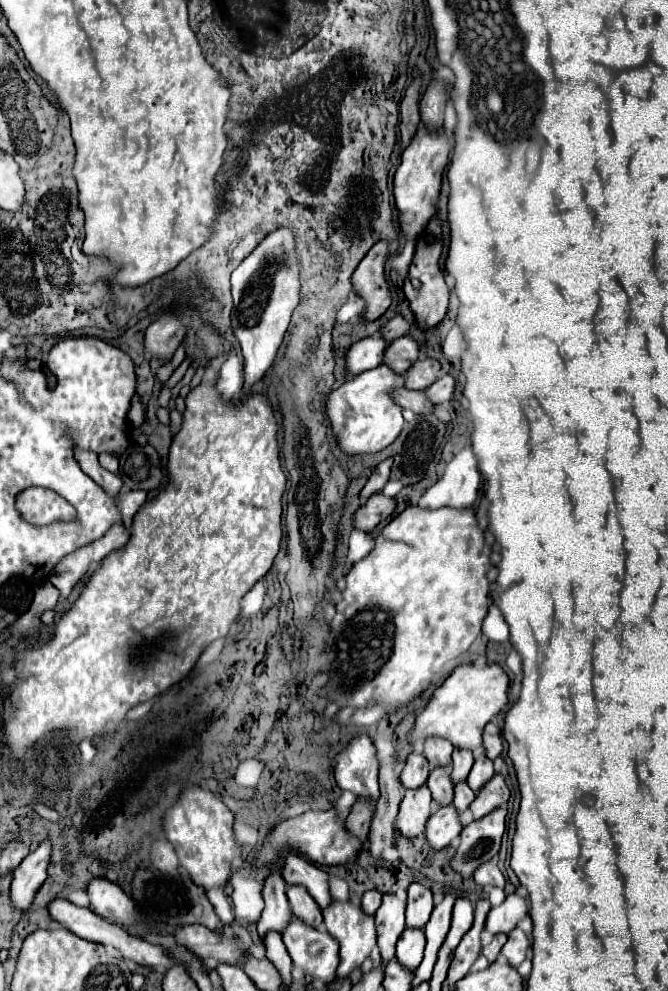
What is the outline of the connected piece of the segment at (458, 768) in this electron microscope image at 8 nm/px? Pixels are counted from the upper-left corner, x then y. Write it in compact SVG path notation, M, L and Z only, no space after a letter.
M453 750L453 762L451 762L451 782L463 782L469 776L469 770L473 766L473 754L469 750Z

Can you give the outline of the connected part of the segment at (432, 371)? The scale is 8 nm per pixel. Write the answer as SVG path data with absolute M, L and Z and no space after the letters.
M419 358L407 372L405 372L405 388L409 390L425 390L435 382L441 374L441 364L435 358Z

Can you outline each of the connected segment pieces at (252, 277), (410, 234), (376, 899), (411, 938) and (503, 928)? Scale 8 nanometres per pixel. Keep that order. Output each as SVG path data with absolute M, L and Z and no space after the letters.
M289 228L273 230L231 274L233 312L231 326L243 356L243 390L249 390L271 368L287 332L291 312L299 304L299 266L295 240Z
M417 130L415 138L401 154L401 166L397 168L393 180L395 184L393 196L395 196L395 208L399 212L399 226L407 240L415 240L423 232L431 216L435 214L435 200L439 198L441 180L447 166L451 144L453 142L445 136L443 130L439 130L439 134L423 134L423 130Z
M369 890L369 892L365 892L363 894L363 898L361 898L361 910L365 912L365 914L375 914L375 910L379 908L379 902L381 902L381 894L377 892L377 890Z
M405 928L397 942L397 954L395 958L405 970L417 970L417 966L423 960L423 948L425 948L425 934L423 930L411 930Z
M509 894L501 906L491 908L491 912L487 914L485 930L491 934L509 934L517 926L517 922L527 916L527 912L529 908L525 898L521 898L519 894Z

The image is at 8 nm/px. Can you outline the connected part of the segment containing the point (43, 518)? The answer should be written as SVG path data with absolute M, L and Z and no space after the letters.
M27 488L17 496L17 510L21 516L35 524L45 526L57 520L73 520L75 508L69 506L59 494L47 488Z

